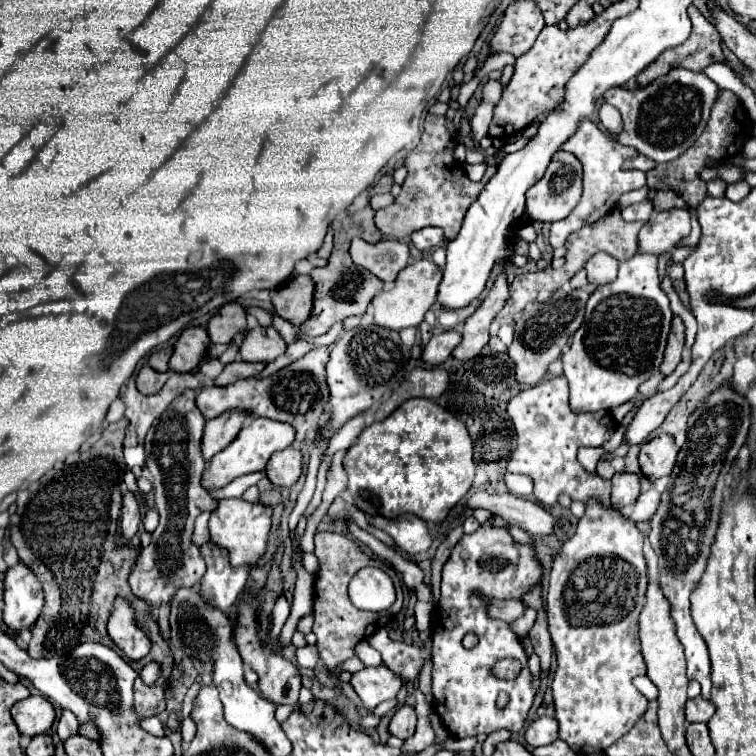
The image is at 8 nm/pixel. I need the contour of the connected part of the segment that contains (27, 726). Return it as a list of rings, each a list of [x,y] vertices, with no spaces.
[[[29,696],[11,708],[11,716],[23,736],[49,732],[55,722],[55,708],[43,696]]]

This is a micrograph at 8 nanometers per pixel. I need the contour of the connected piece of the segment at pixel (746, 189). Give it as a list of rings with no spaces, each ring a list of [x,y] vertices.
[[[740,181],[728,185],[725,191],[725,196],[733,202],[740,202],[750,191],[751,187],[745,181]]]

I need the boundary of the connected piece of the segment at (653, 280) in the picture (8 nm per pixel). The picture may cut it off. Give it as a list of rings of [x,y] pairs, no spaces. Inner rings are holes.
[[[635,254],[631,260],[619,264],[619,274],[613,282],[599,286],[585,310],[583,326],[573,334],[571,348],[561,356],[565,378],[569,382],[569,405],[573,412],[597,412],[611,410],[631,398],[635,398],[637,388],[645,382],[655,370],[659,370],[667,334],[671,328],[671,308],[669,298],[659,286],[657,258],[653,254]]]

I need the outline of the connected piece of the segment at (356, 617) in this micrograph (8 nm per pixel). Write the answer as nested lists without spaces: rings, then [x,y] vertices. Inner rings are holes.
[[[317,532],[315,534],[315,556],[319,558],[319,574],[315,578],[315,610],[313,610],[315,624],[313,624],[313,632],[317,637],[317,648],[319,648],[321,660],[327,664],[327,670],[333,676],[337,676],[335,666],[353,656],[353,646],[357,642],[369,638],[379,628],[387,626],[387,622],[391,622],[393,616],[401,610],[403,582],[399,580],[399,574],[391,566],[381,562],[381,568],[393,578],[393,582],[397,586],[397,600],[385,612],[365,612],[365,610],[359,610],[351,604],[351,600],[347,596],[347,584],[351,582],[351,578],[355,576],[357,570],[361,570],[365,566],[377,566],[377,562],[367,558],[357,548],[357,544],[353,540],[349,540],[341,534],[333,534],[333,532]]]

